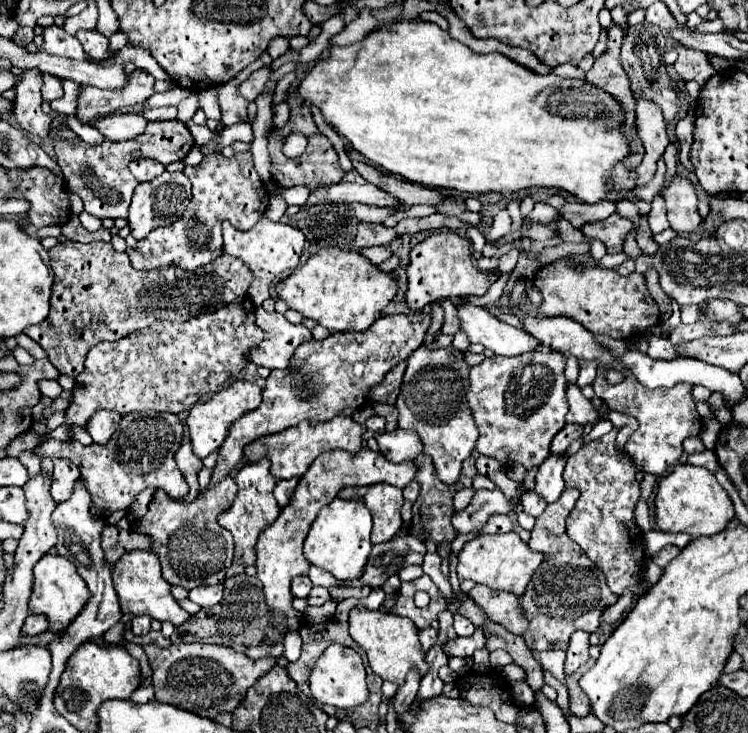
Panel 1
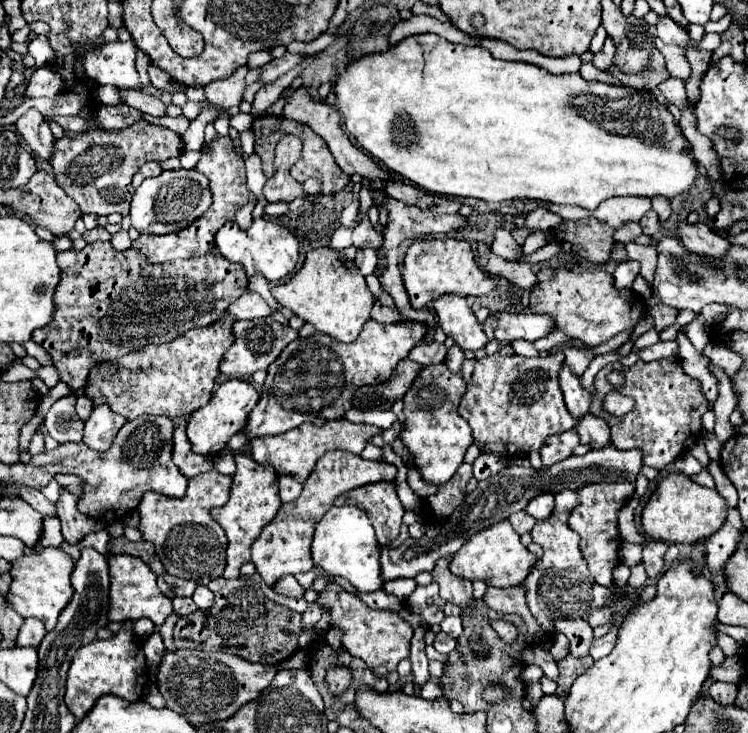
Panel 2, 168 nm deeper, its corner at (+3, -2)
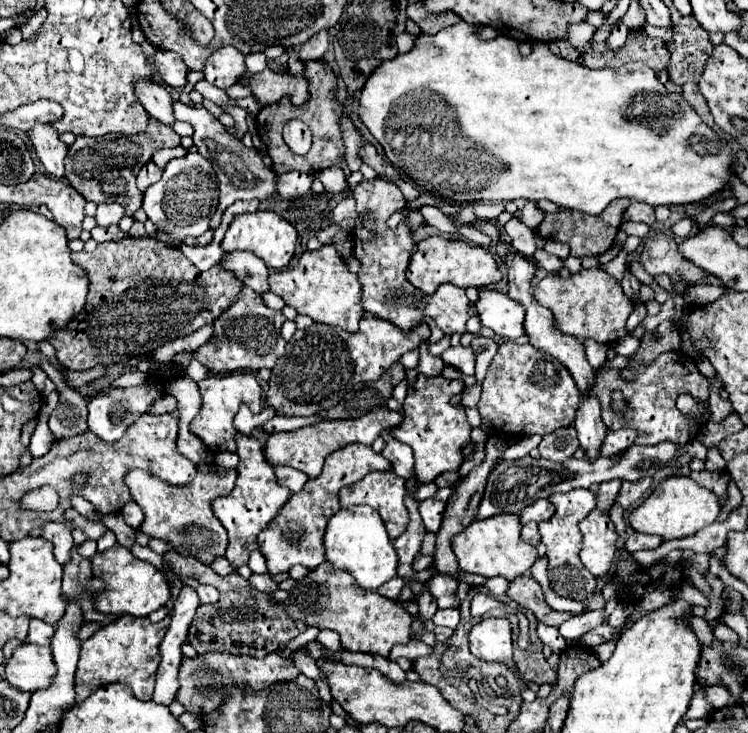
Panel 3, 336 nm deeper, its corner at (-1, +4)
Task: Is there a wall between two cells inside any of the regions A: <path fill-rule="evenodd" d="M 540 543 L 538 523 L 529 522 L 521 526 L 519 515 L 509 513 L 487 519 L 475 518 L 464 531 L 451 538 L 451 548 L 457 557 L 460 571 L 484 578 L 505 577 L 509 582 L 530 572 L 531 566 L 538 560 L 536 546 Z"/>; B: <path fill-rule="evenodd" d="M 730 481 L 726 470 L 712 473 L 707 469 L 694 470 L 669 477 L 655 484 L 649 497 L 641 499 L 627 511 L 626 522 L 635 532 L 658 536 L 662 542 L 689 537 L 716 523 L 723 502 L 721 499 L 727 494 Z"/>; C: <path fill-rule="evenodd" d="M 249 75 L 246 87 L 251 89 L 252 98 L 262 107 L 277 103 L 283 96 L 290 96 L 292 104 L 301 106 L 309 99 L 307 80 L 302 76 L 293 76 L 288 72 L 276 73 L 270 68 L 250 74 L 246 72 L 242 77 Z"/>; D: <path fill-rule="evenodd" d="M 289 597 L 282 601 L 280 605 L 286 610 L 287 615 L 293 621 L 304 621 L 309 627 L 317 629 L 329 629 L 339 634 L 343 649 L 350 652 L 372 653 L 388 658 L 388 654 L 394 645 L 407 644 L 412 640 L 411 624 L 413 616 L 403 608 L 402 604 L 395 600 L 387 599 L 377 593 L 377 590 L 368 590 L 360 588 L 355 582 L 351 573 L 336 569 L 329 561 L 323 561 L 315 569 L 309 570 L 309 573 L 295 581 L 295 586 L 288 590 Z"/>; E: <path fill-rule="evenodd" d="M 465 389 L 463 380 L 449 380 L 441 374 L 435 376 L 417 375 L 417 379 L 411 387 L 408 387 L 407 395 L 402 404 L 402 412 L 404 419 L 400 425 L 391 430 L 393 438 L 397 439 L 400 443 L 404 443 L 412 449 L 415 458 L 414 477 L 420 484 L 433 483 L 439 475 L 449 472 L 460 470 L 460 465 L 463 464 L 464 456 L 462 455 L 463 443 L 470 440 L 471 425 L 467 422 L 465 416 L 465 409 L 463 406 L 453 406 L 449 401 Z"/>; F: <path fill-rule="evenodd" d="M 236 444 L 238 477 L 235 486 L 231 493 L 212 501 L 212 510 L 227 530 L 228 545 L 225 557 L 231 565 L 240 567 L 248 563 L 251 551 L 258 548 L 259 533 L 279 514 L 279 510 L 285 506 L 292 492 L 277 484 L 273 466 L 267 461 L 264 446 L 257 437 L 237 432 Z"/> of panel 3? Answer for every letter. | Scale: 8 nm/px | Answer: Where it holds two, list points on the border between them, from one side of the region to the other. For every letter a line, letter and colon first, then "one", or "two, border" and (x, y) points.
A: two, border (522, 526), (520, 536), (527, 543), (535, 546)
B: two, border (687, 473), (693, 480), (708, 487), (721, 498)
C: one
D: one
E: one
F: one

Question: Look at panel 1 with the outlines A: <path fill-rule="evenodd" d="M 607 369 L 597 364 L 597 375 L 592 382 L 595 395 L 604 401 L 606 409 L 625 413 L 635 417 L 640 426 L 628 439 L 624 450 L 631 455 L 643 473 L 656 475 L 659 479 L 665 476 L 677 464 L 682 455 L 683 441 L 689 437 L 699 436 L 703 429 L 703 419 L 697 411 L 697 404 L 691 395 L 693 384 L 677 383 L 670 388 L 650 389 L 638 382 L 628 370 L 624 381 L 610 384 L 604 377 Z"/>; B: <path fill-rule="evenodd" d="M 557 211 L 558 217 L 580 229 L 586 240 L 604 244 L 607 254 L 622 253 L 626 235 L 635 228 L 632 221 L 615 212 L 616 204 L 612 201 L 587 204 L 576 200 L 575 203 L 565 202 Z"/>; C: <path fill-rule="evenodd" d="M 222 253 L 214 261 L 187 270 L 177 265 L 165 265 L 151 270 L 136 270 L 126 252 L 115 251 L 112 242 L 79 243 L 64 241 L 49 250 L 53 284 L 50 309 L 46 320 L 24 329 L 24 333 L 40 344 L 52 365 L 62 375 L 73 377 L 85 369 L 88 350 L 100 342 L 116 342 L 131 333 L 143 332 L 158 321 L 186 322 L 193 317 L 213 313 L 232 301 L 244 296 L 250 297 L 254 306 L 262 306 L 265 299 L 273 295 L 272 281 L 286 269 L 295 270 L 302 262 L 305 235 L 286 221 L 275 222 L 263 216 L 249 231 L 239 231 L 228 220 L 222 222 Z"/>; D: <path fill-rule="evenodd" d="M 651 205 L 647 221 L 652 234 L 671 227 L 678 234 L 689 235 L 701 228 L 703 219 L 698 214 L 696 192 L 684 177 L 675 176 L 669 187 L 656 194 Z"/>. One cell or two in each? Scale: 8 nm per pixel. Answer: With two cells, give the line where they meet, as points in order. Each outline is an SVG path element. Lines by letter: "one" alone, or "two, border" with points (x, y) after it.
A: one
B: two, border (615, 212), (600, 220), (586, 222), (579, 228)
C: two, border (222, 252), (236, 256), (252, 273), (247, 295)
D: two, border (661, 194), (666, 207), (667, 221), (670, 226)

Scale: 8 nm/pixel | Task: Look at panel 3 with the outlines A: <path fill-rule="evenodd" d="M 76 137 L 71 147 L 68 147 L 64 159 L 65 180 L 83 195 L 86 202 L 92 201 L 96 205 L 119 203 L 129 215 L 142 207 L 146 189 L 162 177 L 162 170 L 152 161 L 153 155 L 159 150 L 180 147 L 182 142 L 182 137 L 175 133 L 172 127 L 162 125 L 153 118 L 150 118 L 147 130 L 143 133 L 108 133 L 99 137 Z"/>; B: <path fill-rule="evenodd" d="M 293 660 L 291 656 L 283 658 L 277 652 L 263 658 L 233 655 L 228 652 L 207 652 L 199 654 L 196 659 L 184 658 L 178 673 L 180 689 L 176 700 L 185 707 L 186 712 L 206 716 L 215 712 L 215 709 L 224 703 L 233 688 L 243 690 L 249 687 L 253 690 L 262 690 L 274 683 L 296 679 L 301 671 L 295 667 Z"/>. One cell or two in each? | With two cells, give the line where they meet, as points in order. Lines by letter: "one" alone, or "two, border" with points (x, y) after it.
A: two, border (151, 160), (135, 176), (135, 184), (143, 194)
B: one

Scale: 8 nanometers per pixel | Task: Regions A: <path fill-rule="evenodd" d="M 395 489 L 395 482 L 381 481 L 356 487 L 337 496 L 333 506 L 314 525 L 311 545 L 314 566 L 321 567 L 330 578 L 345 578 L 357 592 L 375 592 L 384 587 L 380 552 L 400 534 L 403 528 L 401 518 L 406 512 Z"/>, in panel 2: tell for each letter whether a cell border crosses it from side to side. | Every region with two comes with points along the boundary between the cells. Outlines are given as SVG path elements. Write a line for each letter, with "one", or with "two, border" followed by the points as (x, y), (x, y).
A: two, border (333, 504), (353, 504), (358, 506), (370, 520), (376, 541), (381, 547)

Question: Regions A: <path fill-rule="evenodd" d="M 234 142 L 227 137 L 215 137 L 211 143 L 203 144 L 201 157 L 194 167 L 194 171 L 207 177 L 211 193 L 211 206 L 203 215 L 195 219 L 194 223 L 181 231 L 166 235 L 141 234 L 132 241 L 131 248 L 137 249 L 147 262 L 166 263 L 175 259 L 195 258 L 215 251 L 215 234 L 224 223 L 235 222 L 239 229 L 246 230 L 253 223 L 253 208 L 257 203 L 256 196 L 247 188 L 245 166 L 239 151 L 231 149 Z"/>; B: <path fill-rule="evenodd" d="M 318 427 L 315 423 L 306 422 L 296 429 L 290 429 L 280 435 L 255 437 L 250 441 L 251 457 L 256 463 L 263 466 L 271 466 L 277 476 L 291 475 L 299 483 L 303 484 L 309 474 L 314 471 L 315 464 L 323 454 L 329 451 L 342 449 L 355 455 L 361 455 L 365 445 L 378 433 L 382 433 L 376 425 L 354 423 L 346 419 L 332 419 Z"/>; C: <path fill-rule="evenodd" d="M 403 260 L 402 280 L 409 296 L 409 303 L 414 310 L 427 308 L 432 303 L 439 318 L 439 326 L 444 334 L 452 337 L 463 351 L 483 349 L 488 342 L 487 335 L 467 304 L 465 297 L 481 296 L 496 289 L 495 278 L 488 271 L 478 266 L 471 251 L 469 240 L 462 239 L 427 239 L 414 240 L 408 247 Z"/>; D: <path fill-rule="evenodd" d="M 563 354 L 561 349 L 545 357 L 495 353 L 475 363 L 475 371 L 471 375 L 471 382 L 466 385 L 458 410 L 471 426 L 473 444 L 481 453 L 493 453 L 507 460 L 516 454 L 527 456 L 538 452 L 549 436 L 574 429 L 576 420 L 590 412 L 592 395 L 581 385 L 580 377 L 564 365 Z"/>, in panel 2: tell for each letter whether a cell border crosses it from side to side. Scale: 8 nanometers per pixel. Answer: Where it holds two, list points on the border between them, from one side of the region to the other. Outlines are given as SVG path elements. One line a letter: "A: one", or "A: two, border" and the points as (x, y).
A: one
B: one
C: two, border (464, 297), (459, 294), (448, 293), (435, 298), (431, 302)
D: two, border (564, 365), (558, 372), (559, 387), (566, 409), (576, 419)

